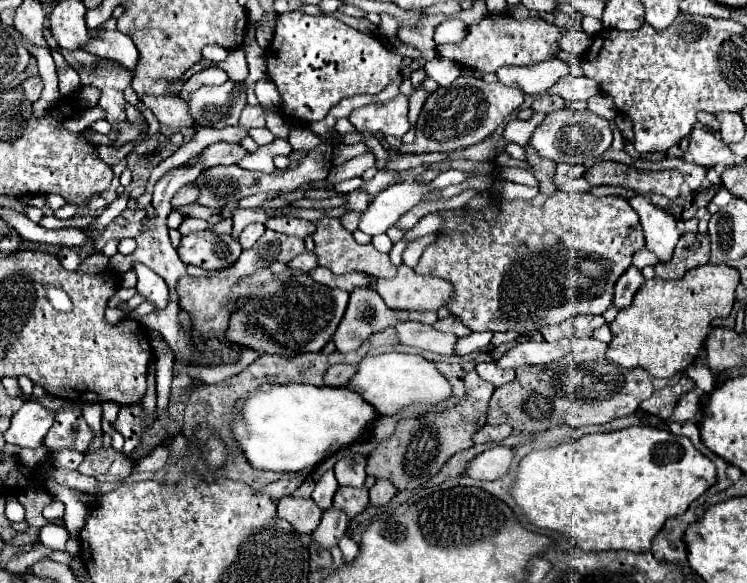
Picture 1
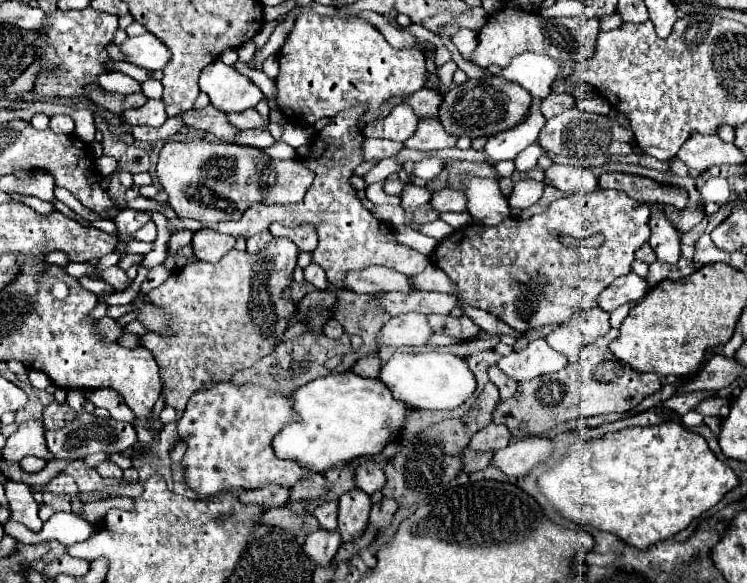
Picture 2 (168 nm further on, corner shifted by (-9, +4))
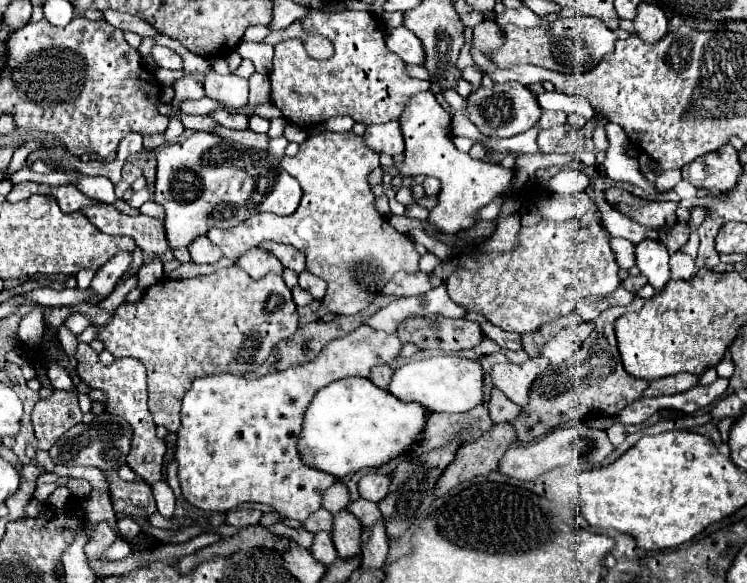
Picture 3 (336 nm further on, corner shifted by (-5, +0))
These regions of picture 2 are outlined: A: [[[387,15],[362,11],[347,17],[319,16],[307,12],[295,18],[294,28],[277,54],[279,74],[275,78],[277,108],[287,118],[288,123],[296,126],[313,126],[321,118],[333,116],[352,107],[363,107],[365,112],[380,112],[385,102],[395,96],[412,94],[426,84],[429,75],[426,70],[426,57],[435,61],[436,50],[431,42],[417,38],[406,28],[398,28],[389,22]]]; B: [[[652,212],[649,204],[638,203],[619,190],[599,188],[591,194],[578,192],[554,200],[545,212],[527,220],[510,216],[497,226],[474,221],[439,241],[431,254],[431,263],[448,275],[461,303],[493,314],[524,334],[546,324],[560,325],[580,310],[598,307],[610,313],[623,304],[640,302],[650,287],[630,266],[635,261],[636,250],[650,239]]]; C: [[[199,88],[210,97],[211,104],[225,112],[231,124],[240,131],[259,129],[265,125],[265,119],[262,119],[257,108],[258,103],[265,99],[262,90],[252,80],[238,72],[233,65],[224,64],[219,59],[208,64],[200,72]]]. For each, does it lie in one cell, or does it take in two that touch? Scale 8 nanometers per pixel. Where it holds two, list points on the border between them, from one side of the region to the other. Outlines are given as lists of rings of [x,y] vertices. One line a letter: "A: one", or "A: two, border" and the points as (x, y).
A: two, border (356, 15), (367, 19), (394, 47), (417, 48), (426, 56)
B: two, border (631, 271), (618, 277), (597, 297), (597, 306)
C: two, border (256, 108), (249, 107), (241, 111), (230, 112), (227, 115)

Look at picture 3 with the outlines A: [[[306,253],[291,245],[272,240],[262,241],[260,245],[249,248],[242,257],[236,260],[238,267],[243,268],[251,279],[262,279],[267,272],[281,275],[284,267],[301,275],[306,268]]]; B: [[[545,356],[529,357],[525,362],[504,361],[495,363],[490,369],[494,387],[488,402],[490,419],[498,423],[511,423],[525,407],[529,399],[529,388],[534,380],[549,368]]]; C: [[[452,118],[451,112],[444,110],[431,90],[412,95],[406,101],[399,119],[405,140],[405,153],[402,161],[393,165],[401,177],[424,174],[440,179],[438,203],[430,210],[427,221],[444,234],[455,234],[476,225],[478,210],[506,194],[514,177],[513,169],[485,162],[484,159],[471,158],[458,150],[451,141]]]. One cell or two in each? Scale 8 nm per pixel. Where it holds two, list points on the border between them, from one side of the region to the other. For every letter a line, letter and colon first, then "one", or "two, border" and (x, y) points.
A: two, border (258, 247), (269, 251), (285, 266)
B: two, border (494, 387), (497, 387), (520, 407)
C: one

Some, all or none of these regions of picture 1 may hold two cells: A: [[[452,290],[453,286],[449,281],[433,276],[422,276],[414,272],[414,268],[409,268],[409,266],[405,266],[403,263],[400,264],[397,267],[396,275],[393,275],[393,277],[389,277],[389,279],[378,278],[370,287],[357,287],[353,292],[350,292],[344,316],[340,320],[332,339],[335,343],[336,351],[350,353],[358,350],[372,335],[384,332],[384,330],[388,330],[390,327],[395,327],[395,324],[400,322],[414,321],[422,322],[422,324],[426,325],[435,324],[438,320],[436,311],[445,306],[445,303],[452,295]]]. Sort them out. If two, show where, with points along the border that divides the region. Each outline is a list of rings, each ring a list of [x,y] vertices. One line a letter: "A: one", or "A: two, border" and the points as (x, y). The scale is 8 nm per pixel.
A: two, border (371, 285), (382, 300), (393, 309), (435, 311)

